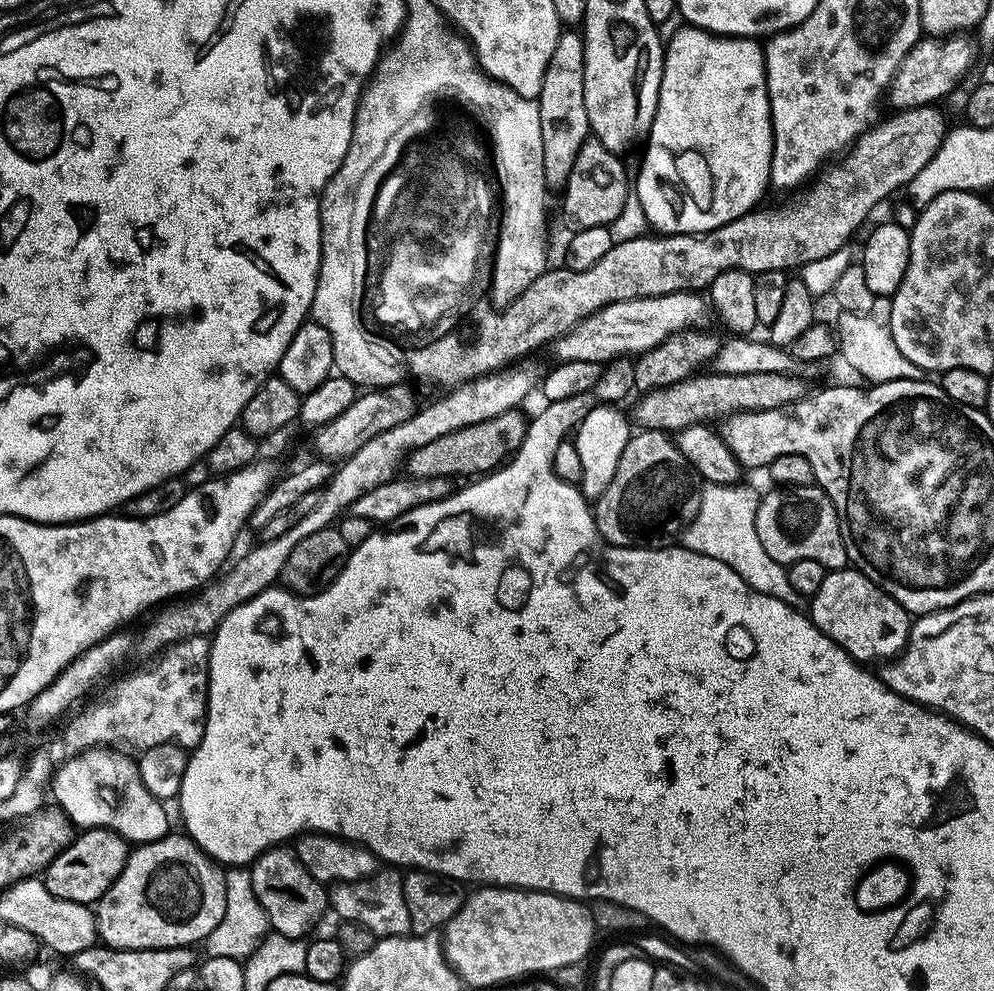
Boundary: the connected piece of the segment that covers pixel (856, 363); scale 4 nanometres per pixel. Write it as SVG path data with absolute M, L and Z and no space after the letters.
M877 296L868 313L839 313L834 323L834 335L838 341L838 352L844 360L860 376L865 376L865 381L872 384L885 384L895 380L922 380L925 379L925 372L898 346L894 346L894 338L890 330L890 314L892 313L892 301L886 296Z

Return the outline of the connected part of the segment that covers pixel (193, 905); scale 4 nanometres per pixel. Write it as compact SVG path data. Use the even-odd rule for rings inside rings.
M169 834L149 844L133 847L122 874L118 874L110 890L96 901L96 931L107 947L122 950L187 948L199 945L212 933L214 926L222 922L226 914L225 873L188 835L179 835Z

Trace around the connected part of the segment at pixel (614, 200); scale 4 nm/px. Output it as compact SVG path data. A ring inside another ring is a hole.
M590 138L578 150L578 158L574 158L574 170L570 170L568 183L562 189L564 195L564 216L568 219L569 229L590 230L590 226L609 227L622 214L622 206L626 206L626 198L630 194L630 172L624 169L619 155L595 138Z

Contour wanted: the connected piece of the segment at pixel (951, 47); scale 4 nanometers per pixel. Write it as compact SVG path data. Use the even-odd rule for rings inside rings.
M949 34L943 38L921 38L908 54L890 85L893 109L923 108L943 101L944 96L961 87L964 75L972 64L972 44L964 34Z

